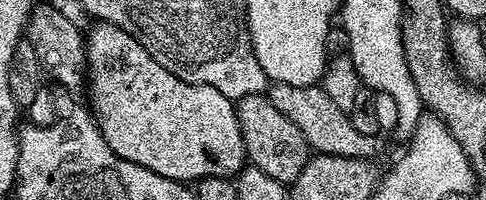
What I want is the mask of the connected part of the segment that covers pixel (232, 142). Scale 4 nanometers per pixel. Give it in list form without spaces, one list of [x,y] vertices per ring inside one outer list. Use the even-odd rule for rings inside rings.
[[[98,22],[89,27],[86,61],[90,98],[94,101],[92,114],[108,148],[112,148],[116,156],[183,184],[197,183],[200,178],[233,179],[247,165],[244,136],[240,132],[235,103],[228,96],[216,92],[216,88],[180,80],[168,72],[168,68],[156,64],[144,44],[110,22]]]

